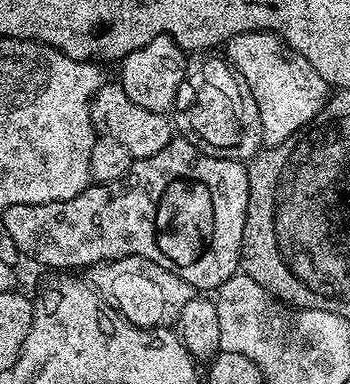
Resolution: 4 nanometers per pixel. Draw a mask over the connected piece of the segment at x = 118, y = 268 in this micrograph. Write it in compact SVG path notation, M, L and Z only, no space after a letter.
M123 257L117 261L103 261L91 266L87 273L88 285L95 289L109 305L116 306L120 314L139 329L175 326L182 315L182 307L186 307L186 303L190 303L190 299L194 296L192 285L186 283L186 279L182 279L174 271L166 271L162 267L158 267L158 263L145 257Z

